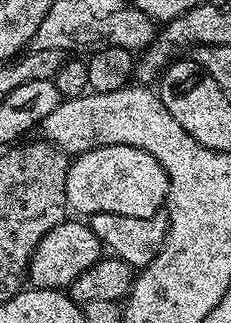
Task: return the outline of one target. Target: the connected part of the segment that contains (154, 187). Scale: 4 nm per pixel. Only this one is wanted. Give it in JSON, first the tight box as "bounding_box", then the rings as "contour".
{"bounding_box":[64,146,168,218],"contour":[[[96,146],[69,161],[64,195],[69,207],[80,216],[114,212],[114,216],[153,218],[165,209],[168,177],[162,164],[158,164],[150,152],[142,152],[142,148]]]}

